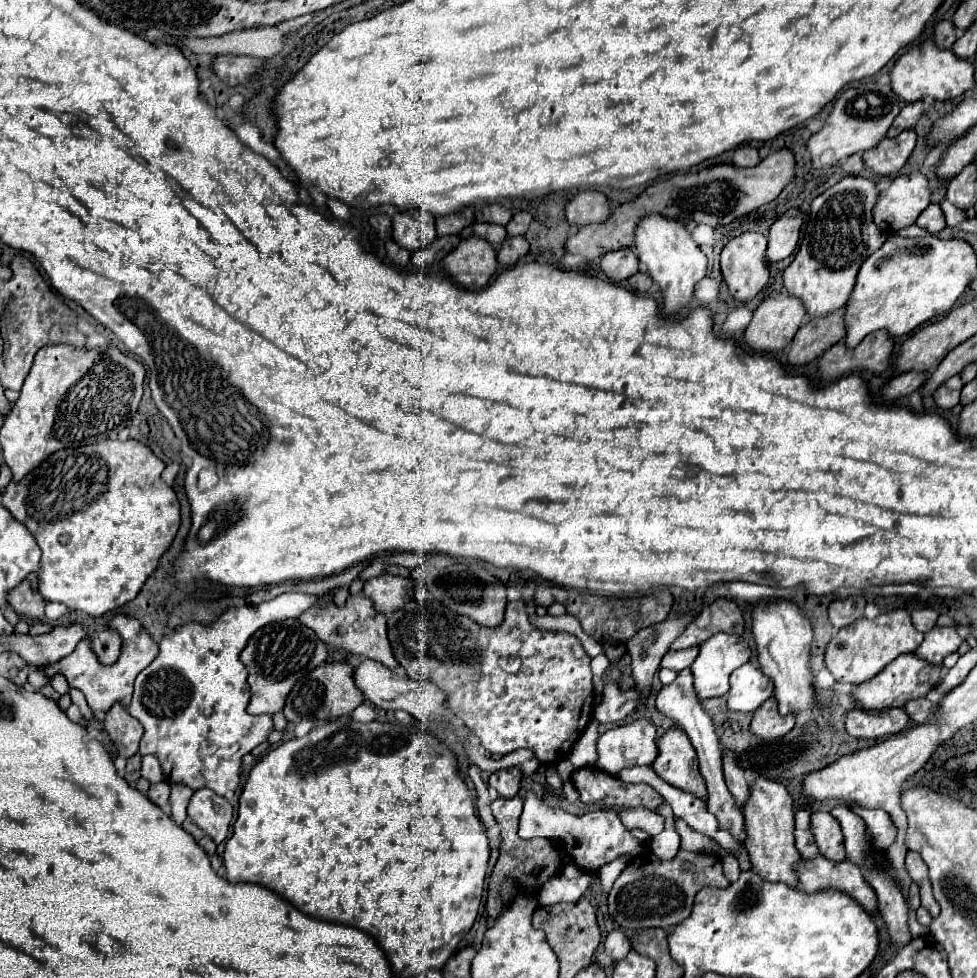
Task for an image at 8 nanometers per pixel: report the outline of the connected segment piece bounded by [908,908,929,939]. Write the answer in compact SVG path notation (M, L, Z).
M910 908L908 925L913 939L927 935L929 933L929 928L918 923L916 919L916 911Z

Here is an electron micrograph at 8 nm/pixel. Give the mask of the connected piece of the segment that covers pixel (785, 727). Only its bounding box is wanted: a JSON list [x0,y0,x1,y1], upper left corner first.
[750,699,794,741]

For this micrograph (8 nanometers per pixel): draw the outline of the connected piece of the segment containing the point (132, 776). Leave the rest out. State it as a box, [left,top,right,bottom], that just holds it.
[124,753,142,785]

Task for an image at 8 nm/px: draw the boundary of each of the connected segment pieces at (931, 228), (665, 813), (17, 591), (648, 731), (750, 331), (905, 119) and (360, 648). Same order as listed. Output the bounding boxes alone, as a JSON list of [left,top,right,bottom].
[[916,203,946,235],[650,803,680,859],[8,573,46,619],[596,719,656,775],[744,293,806,353],[886,101,922,137],[298,593,398,669]]

